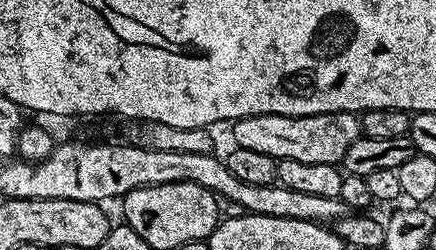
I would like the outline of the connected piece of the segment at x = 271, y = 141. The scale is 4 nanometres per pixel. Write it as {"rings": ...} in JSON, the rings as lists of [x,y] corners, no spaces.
{"rings":[[[321,113],[307,117],[288,115],[252,115],[233,122],[233,144],[248,151],[261,151],[275,159],[296,159],[300,163],[338,165],[348,147],[362,136],[362,122],[352,113]]]}

